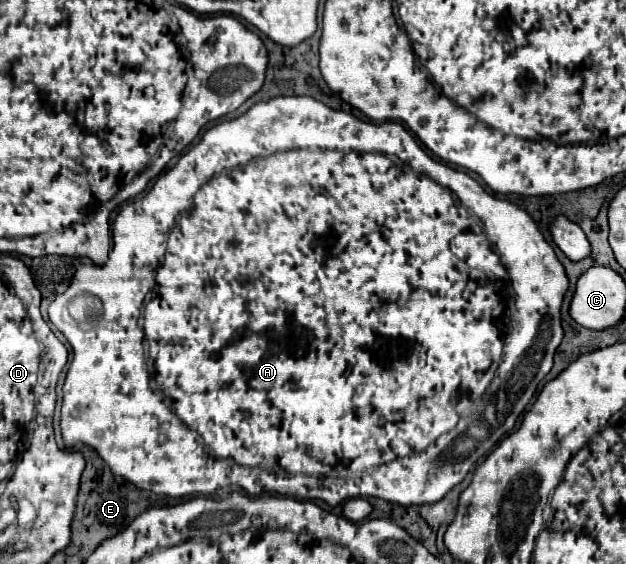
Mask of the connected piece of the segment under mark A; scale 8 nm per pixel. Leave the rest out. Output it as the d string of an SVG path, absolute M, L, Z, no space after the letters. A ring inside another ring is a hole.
M309 96L271 98L269 102L255 104L231 122L209 128L197 146L183 154L167 172L159 174L145 196L127 204L117 214L109 260L103 266L85 260L77 268L71 286L51 302L49 320L63 332L73 348L73 362L69 364L63 384L63 440L67 446L79 442L93 446L113 474L123 476L143 490L173 498L227 494L231 488L239 488L251 496L293 496L301 500L323 500L329 506L343 504L357 496L375 496L401 506L439 502L507 432L515 428L537 384L553 368L555 350L563 340L561 302L567 286L569 282L561 262L527 212L511 202L493 198L469 174L437 160L431 162L431 156L399 122L369 124ZM149 290L151 300L145 304L141 328L141 306ZM83 294L101 300L103 320L87 320L87 324L83 324L67 312L67 304ZM143 330L147 336L151 378L171 410L151 388L143 350Z

